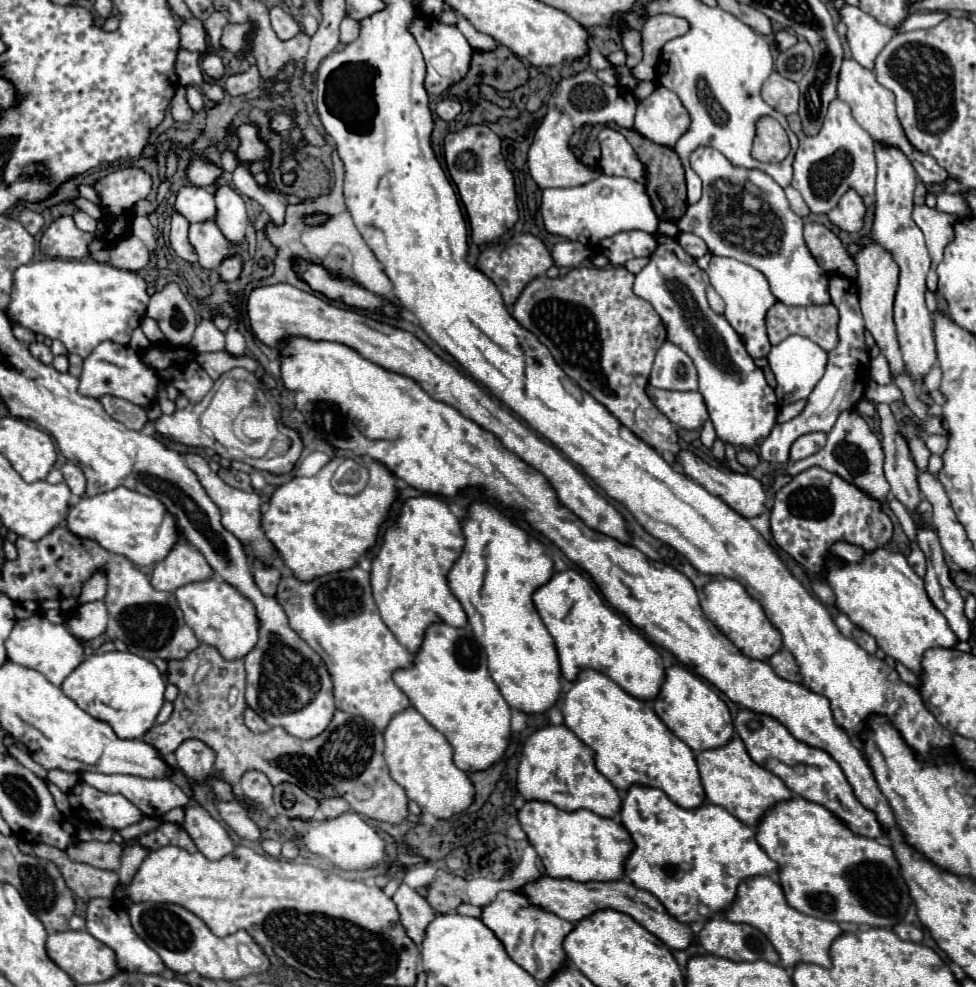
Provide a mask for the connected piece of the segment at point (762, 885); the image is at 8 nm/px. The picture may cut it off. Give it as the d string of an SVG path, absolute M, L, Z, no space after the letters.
M754 876L754 878L744 880L738 886L736 900L724 912L724 918L728 918L730 922L738 922L738 924L742 924L742 922L750 924L750 926L758 928L762 934L766 934L766 938L772 942L772 946L780 954L782 966L788 970L792 970L796 964L802 964L802 962L830 968L830 964L832 964L830 962L830 944L842 934L840 924L812 918L812 916L802 914L802 912L794 910L792 906L788 906L782 886L776 880L772 880L770 876Z

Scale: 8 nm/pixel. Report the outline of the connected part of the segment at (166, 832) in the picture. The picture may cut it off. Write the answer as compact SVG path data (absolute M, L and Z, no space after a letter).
M164 822L160 824L158 830L146 834L146 836L140 836L138 838L140 844L144 848L150 848L150 850L158 850L162 846L178 846L178 848L184 848L188 852L196 852L196 846L192 842L192 838L186 834L186 830L178 824L172 824L172 822Z

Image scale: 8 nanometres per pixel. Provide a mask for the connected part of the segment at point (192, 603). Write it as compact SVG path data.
M212 578L204 582L192 582L174 592L180 610L184 612L186 624L196 632L198 640L214 646L222 658L234 660L244 658L258 642L258 616L254 614L254 604L242 598L234 586L224 580Z

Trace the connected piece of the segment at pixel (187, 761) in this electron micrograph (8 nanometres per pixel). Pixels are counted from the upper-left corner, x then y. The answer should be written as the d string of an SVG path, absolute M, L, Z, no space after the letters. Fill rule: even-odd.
M196 738L182 742L182 746L178 746L174 754L178 770L190 782L202 784L214 768L214 750L210 750L204 742L198 742Z

